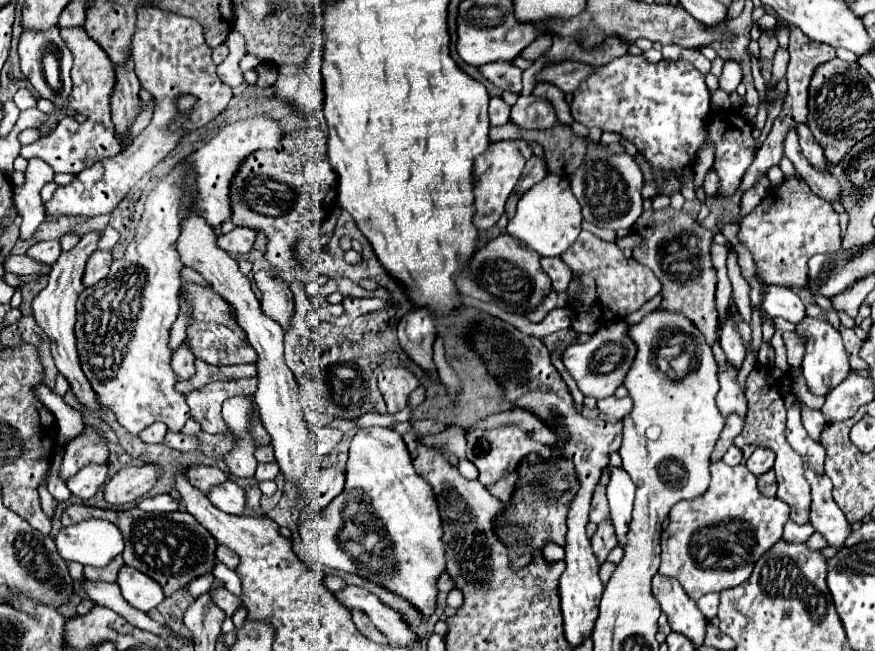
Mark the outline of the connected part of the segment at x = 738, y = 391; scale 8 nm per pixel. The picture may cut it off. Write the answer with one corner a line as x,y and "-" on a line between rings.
725,365
719,367
719,393
717,393
717,407
723,413
723,417
727,417
729,413
737,413
741,417
745,417
747,413
747,401
743,395
741,385
737,383
737,373
739,369
735,369
733,365

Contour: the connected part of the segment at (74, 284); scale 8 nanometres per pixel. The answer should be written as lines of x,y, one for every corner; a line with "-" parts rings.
89,231
89,233
85,233
81,237
81,241
71,251
61,253
61,257
53,263
53,269
51,269
47,287
33,299
33,315
35,315
35,321
47,333
47,337
51,339
51,353
53,353
55,367
69,381
71,391
75,393
77,401
81,405
85,405
87,409
95,411
95,413
101,411
101,405
99,405
97,395
93,393
89,381
85,379
85,375
83,375
83,371
79,367
79,355
77,355
77,349
75,349
75,333
73,333
73,327
75,327
75,303
77,303
79,293
85,289
85,285
83,285
85,263
97,251
99,237
101,237
101,231

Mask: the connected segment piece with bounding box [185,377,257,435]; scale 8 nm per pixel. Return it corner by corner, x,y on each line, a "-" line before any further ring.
257,377
237,379
237,381
213,381
193,393
187,393
187,405
191,409
191,419
195,419
205,433
229,435
229,429
221,417
221,405
225,399
235,395
253,397
257,391

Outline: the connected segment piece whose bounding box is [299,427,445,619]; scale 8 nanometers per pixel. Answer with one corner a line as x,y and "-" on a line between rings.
369,427
353,437
343,491
319,513
315,523
299,523
299,535
317,563
381,585
409,601
425,619
433,615
439,595
437,581
445,571
441,515
431,485
415,473
397,431

